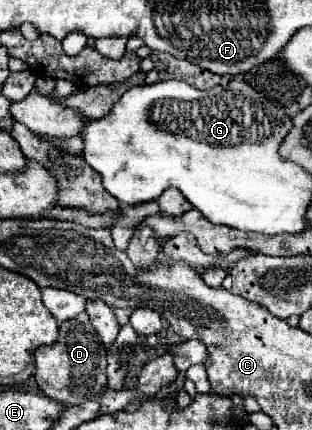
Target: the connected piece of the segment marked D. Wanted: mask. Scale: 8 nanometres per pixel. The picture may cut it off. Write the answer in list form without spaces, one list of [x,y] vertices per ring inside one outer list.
[[[78,320],[62,322],[58,340],[50,346],[36,348],[34,358],[34,376],[40,390],[48,398],[64,406],[76,406],[78,402],[86,402],[86,398],[98,396],[106,386],[106,348],[102,346],[96,330],[90,324],[82,324]]]

